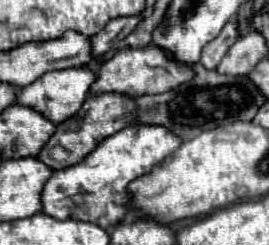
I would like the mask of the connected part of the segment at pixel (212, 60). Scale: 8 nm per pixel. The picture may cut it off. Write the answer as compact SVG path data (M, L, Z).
M228 23L224 25L224 29L220 31L220 35L216 39L212 39L204 49L202 49L202 57L200 63L206 69L216 69L216 65L220 63L220 59L226 55L226 51L232 47L232 43L238 39L236 33L236 25Z

